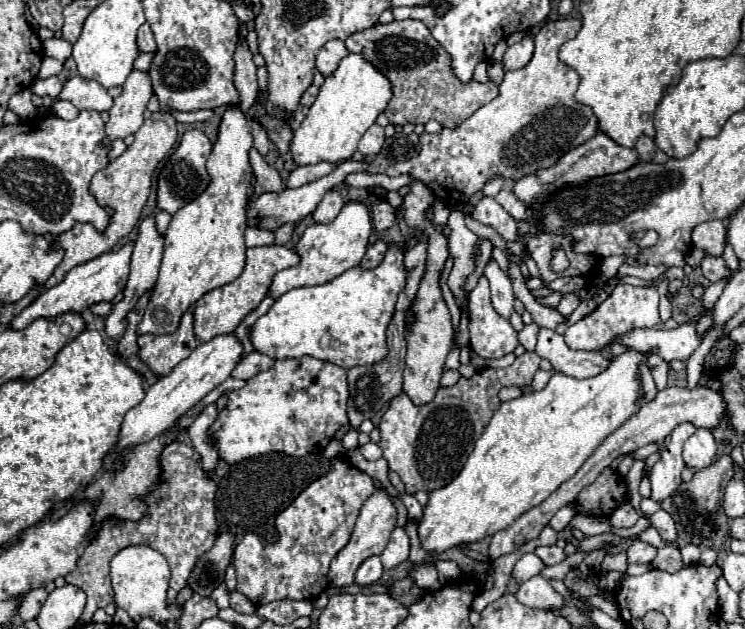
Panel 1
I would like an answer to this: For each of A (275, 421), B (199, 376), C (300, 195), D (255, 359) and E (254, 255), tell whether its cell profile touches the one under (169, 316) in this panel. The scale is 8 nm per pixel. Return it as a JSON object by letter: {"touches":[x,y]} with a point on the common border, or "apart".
{"A":"apart","B":"apart","C":{"touches":[247,212]},"D":"apart","E":{"touches":[227,282]}}

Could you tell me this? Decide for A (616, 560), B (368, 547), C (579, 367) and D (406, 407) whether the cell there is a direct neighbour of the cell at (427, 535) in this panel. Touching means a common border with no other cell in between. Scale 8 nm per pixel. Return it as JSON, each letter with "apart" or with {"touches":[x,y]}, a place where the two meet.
{"A":"apart","B":"apart","C":{"touches":[583,377]},"D":{"touches":[470,452]}}

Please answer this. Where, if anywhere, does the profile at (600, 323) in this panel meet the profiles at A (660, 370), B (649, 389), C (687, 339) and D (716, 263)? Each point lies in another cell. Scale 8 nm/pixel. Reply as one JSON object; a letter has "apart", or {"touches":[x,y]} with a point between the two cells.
{"A":"apart","B":"apart","C":{"touches":[634,329]},"D":"apart"}

